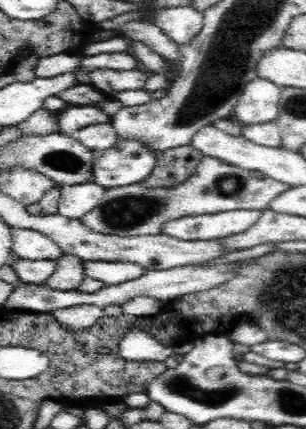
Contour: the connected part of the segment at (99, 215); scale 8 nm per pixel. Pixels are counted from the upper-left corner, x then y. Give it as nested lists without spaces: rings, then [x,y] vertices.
[[[204,156],[198,168],[187,180],[173,186],[147,186],[144,181],[127,186],[107,188],[95,208],[84,214],[80,221],[85,228],[121,238],[163,235],[163,225],[183,217],[217,214],[232,210],[260,210],[287,190],[287,185],[269,177],[253,178],[251,172],[217,158]]]

